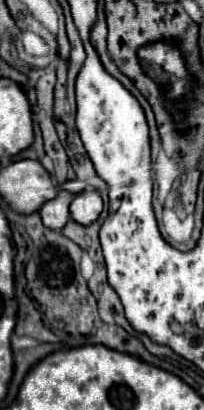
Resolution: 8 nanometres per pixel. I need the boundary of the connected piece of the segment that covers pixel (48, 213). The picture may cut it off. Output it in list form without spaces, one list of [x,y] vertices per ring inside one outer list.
[[[60,190],[58,196],[52,202],[46,202],[40,208],[40,216],[44,226],[52,228],[52,230],[62,230],[66,226],[66,222],[70,220],[70,202],[74,200],[74,194]]]

